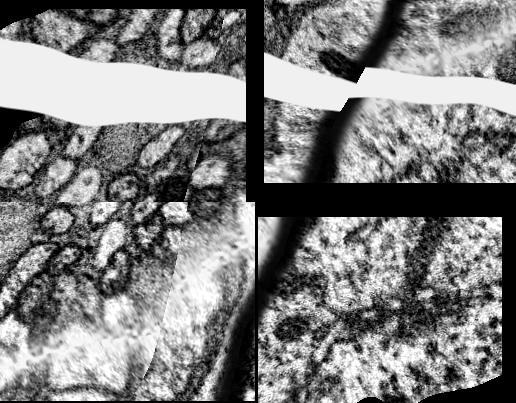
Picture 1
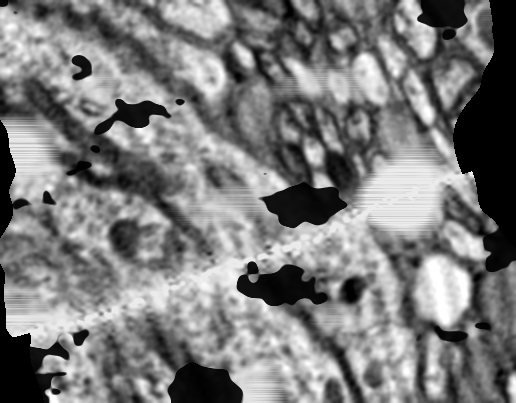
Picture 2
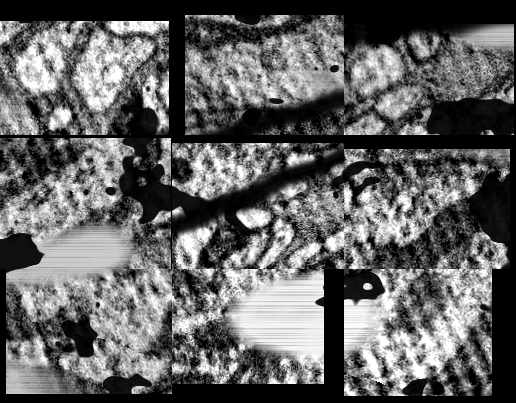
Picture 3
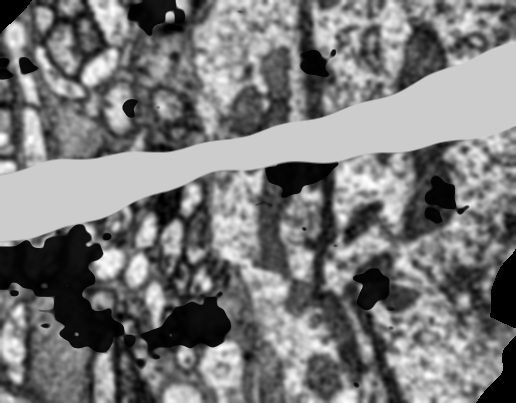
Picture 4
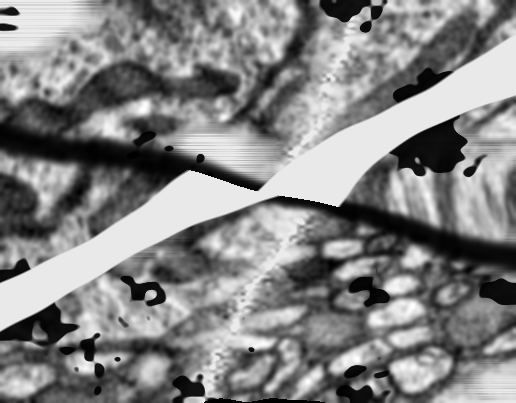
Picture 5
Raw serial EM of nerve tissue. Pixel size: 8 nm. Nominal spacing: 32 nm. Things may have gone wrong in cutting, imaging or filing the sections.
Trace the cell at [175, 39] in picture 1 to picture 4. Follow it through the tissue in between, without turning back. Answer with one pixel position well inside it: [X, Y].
[63, 86]

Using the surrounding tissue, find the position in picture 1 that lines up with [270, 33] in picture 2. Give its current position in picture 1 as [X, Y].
[73, 284]

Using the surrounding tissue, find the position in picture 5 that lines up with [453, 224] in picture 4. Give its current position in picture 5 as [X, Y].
[128, 56]

